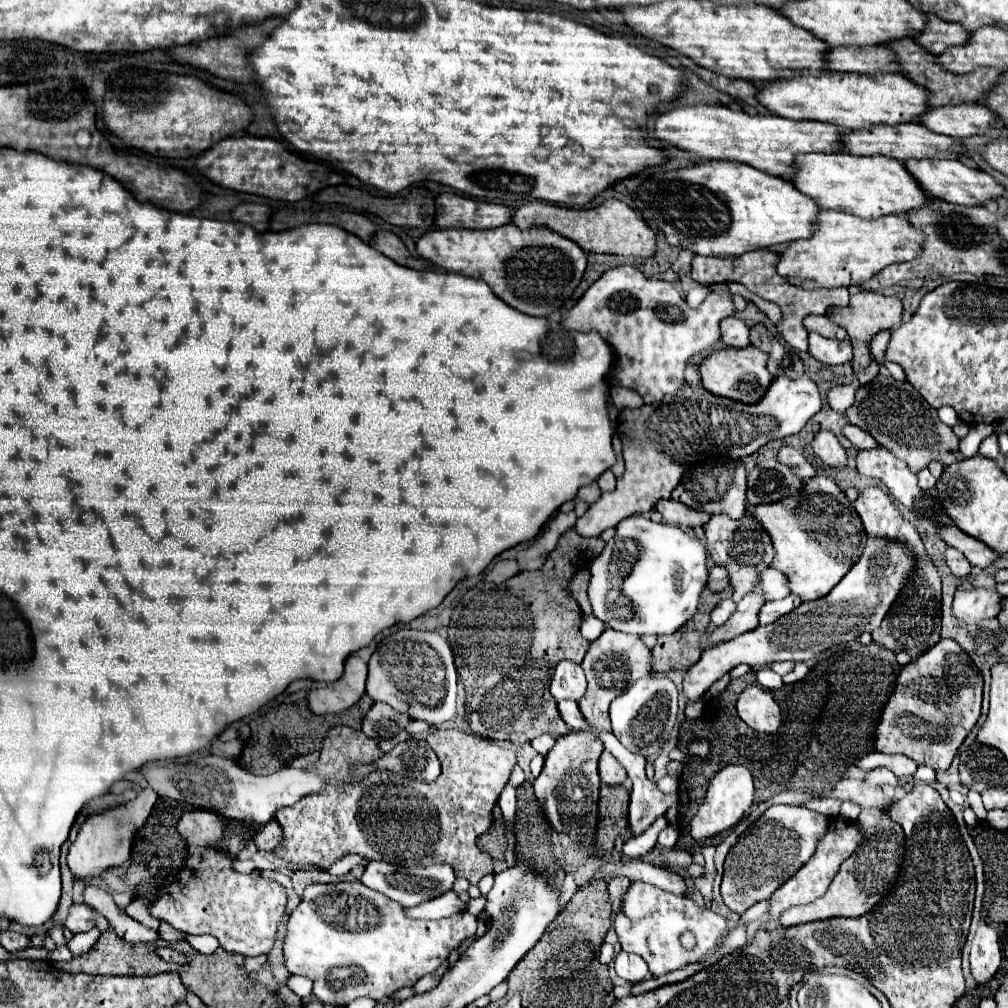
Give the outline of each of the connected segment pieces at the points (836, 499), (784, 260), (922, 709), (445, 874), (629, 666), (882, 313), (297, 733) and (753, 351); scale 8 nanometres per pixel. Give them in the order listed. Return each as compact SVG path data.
M817 474L811 480L805 480L797 500L791 496L775 504L757 504L747 512L761 522L767 534L771 534L775 548L771 568L785 574L791 594L799 596L803 602L827 596L859 560L867 542L859 514L829 476Z
M823 210L819 214L817 230L807 240L795 240L781 254L777 272L785 278L795 278L799 286L839 288L869 280L885 266L909 262L923 250L923 232L911 226L905 214L881 216L879 220L863 220L837 210Z
M939 640L931 650L921 654L917 660L911 660L901 668L893 694L887 700L887 706L881 712L877 730L875 730L875 750L883 754L903 754L917 764L931 766L933 770L947 770L955 758L959 746L973 730L981 714L981 692L983 676L971 658L963 652L955 640Z
M371 862L367 866L361 882L365 886L385 894L387 898L399 902L401 906L417 906L425 900L433 900L433 898L445 894L447 890L451 890L453 882L455 882L455 874L453 874L453 868L447 866L447 864L405 868L405 866L393 866L393 864L387 864L387 862Z
M605 628L603 634L591 642L591 648L581 662L581 668L587 676L589 686L585 696L579 700L579 708L593 728L609 730L609 704L639 678L651 676L651 650L643 644L641 636Z
M857 292L857 294L851 296L849 306L845 306L845 308L829 308L827 310L827 318L833 324L845 328L847 334L849 334L849 338L851 338L851 344L853 344L853 362L851 364L853 364L853 370L855 370L855 374L857 374L857 378L859 378L861 384L871 382L877 376L877 372L879 372L879 368L877 368L877 370L873 370L873 374L865 374L865 366L861 364L863 360L871 360L871 350L869 350L871 338L877 332L881 332L881 330L899 326L899 322L901 322L901 310L903 308L901 308L901 300L899 298L883 296L883 294L877 294L877 292Z
M365 694L355 706L351 706L349 710L341 712L341 714L327 714L327 716L317 716L307 708L307 702L299 702L299 704L285 704L279 708L273 708L271 712L267 712L259 724L255 724L255 730L251 734L251 738L245 742L243 754L241 754L241 764L247 766L249 772L255 774L271 774L277 772L285 766L289 766L297 756L301 754L309 754L315 750L321 750L321 742L327 736L331 726L351 726L351 728L361 728L361 722L367 714L367 710L373 706L373 700Z
M755 346L723 348L723 350L715 350L703 358L703 362L699 364L699 376L701 376L703 388L707 388L709 392L731 398L731 400L755 404L757 400L763 398L763 394L767 392L767 388L773 380L771 372L767 370L765 364L767 364L767 354Z

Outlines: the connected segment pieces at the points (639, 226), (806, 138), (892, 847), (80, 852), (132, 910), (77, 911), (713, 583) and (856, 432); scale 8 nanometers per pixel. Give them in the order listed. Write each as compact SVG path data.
M605 200L599 208L565 208L565 206L555 206L547 202L527 202L521 208L515 210L513 224L519 226L521 230L539 226L539 228L549 228L555 230L557 234L577 242L585 252L597 252L597 254L621 254L621 256L641 256L641 258L651 258L657 250L657 236L655 232L645 224L639 212L635 212L631 206L619 200Z
M679 106L661 114L655 122L653 136L681 150L693 152L705 160L743 162L767 174L791 180L795 158L809 152L843 152L843 130L825 122L789 120L783 116L751 116L729 106Z
M865 808L859 814L857 822L863 828L863 840L857 846L857 850L839 866L827 892L805 906L793 906L785 910L781 914L781 926L797 926L805 922L835 918L835 916L857 918L869 912L891 890L891 886L897 880L899 866L903 862L903 852L905 852L903 828L879 808Z
M143 788L141 794L131 800L131 802L125 802L125 804L117 804L105 812L99 812L99 814L93 814L89 816L83 824L81 824L81 830L79 830L79 836L77 840L71 844L69 848L69 856L67 856L67 862L69 862L69 868L71 872L77 876L77 878L95 878L99 876L103 870L111 868L111 866L119 866L123 864L125 860L129 860L129 854L131 854L131 846L133 846L133 840L139 832L139 828L145 824L145 820L149 818L151 814L151 808L157 800L157 794L153 788Z
M135 898L135 900L129 904L129 916L131 916L133 920L145 924L145 926L151 928L151 930L157 930L157 928L159 928L159 920L149 916L149 902L147 902L147 898Z
M73 904L69 910L69 918L65 922L65 928L69 928L73 934L77 932L89 932L95 926L97 910L93 910L87 904Z
M713 566L709 568L709 580L707 580L707 588L713 592L721 592L725 586L729 586L727 580L727 572L721 566Z
M847 424L845 428L843 428L843 434L845 434L845 438L855 446L855 448L859 448L859 450L869 450L869 448L875 448L877 446L877 442L867 434L867 432L863 432L861 428L857 428L857 426L851 426L851 424Z

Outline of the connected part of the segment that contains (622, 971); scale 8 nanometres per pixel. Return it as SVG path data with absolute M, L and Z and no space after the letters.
M623 950L615 956L615 970L623 980L627 980L631 984L637 984L637 982L649 978L649 970L647 970L645 960L637 954L629 954Z

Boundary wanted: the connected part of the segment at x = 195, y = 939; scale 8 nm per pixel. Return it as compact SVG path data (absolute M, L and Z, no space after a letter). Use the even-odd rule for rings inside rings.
M203 934L203 936L187 935L187 942L201 954L213 954L219 948L219 942L209 934Z

